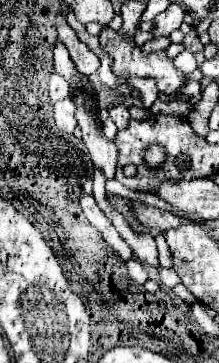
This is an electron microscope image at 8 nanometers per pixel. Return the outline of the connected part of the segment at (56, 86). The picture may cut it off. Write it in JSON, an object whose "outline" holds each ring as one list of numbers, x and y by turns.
{"outline":[[53,73,51,75,51,81,49,81,49,97,51,97,51,101,57,103,61,99,67,99,69,95,71,95,69,83,63,77,59,77,57,73]]}

